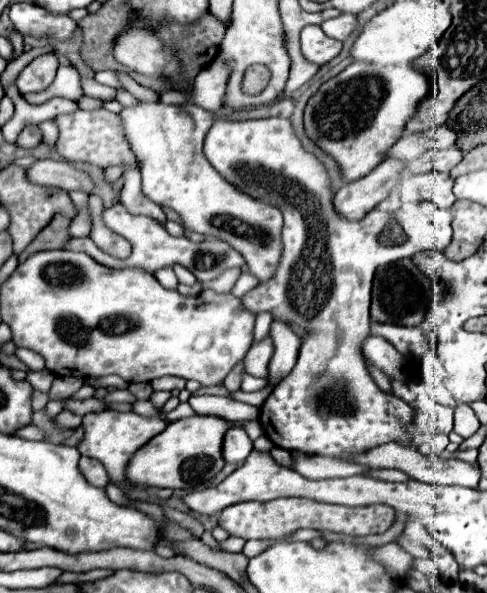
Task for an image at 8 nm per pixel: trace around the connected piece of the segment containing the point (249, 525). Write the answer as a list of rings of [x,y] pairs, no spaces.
[[[278,498],[272,502],[240,502],[224,508],[218,516],[218,524],[230,532],[230,536],[240,536],[244,540],[252,538],[282,538],[298,528],[314,528],[314,530],[332,530],[348,536],[368,536],[386,532],[396,518],[396,510],[388,504],[372,504],[372,506],[340,506],[317,502],[307,498]]]

